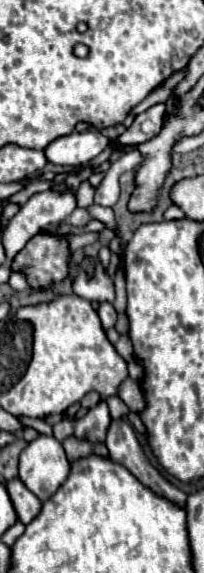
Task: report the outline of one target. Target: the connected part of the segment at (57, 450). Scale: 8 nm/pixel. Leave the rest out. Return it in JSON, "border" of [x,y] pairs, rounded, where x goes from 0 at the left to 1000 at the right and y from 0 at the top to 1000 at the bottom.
{"border":[[[186,759],[98,791],[98,839],[196,871],[235,874],[324,839],[343,805],[314,780],[255,759]]]}

